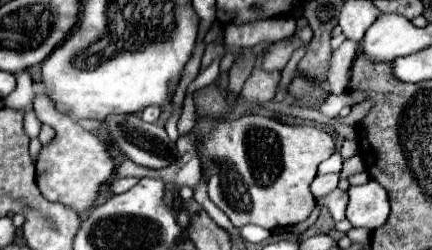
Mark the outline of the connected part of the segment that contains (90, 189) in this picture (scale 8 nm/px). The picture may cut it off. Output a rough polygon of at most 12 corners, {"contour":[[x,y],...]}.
{"contour":[[44,93],[34,111],[56,129],[38,155],[48,201],[86,213],[108,185],[106,145]]}

